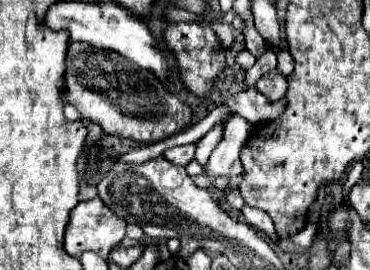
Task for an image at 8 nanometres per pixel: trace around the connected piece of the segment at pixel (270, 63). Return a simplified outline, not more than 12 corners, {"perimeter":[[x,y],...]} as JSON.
{"perimeter":[[273,50],[257,58],[247,70],[247,86],[253,88],[263,74],[275,70]]}

